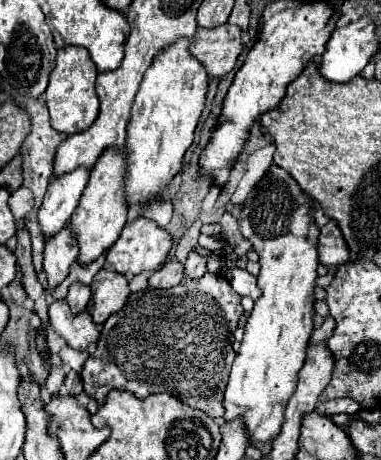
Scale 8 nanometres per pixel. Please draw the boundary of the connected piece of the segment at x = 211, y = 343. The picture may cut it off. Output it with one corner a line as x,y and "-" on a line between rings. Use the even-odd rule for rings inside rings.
204,273
200,279
184,277
180,285
172,289
144,289
132,293
126,305
104,323
96,343
96,353
84,363
80,373
84,391
94,397
98,405
104,403
108,391
112,389
128,391
140,399
152,393
168,393
176,399
182,399
182,403
188,407
200,409
208,417
218,419
224,415
224,389
236,355
232,349
234,331
242,313
244,309
240,305
238,293
234,293
226,277
212,273

